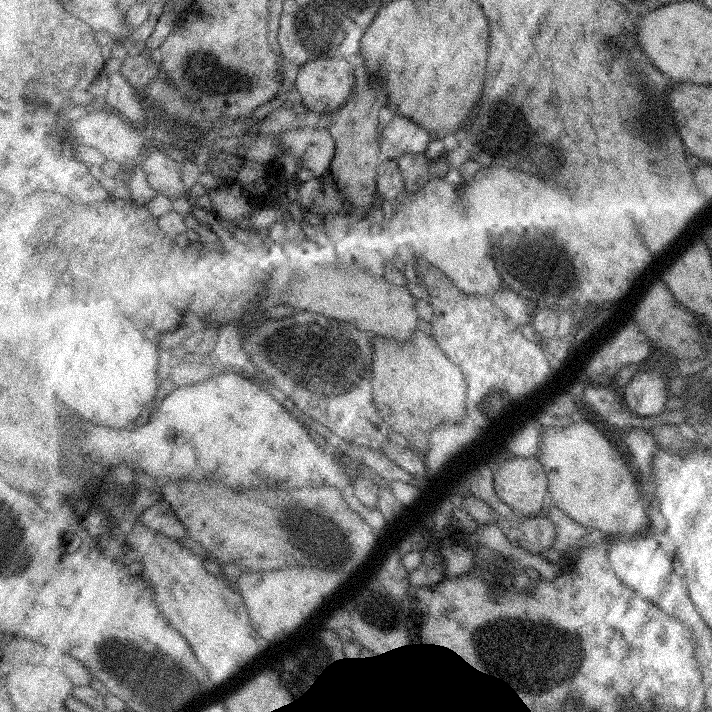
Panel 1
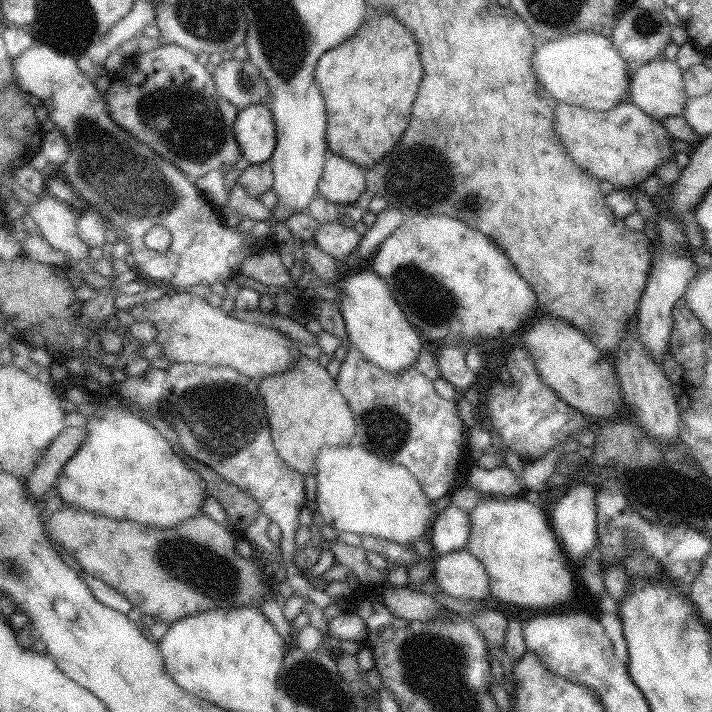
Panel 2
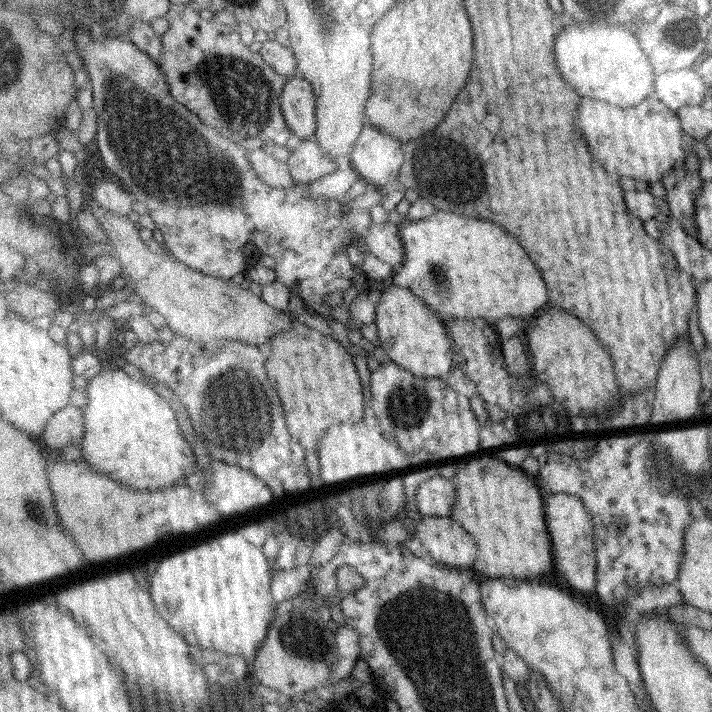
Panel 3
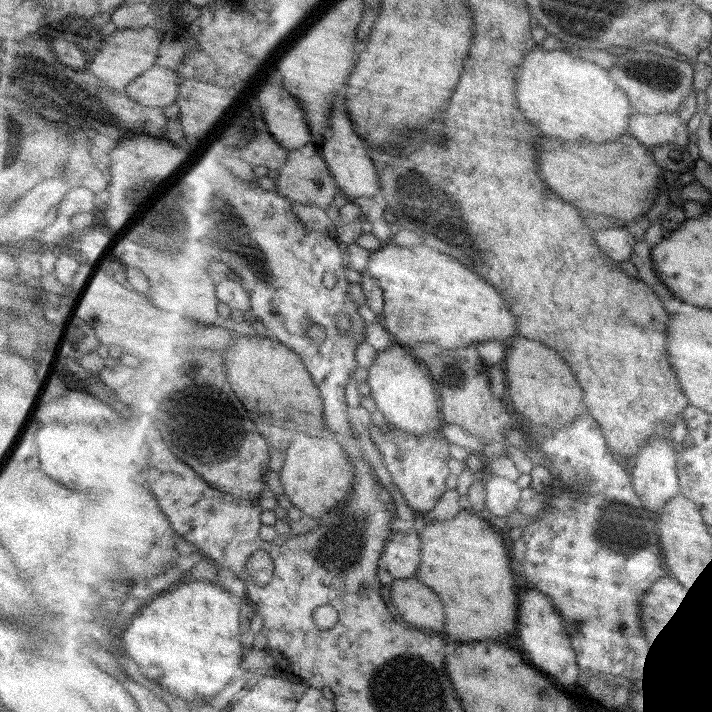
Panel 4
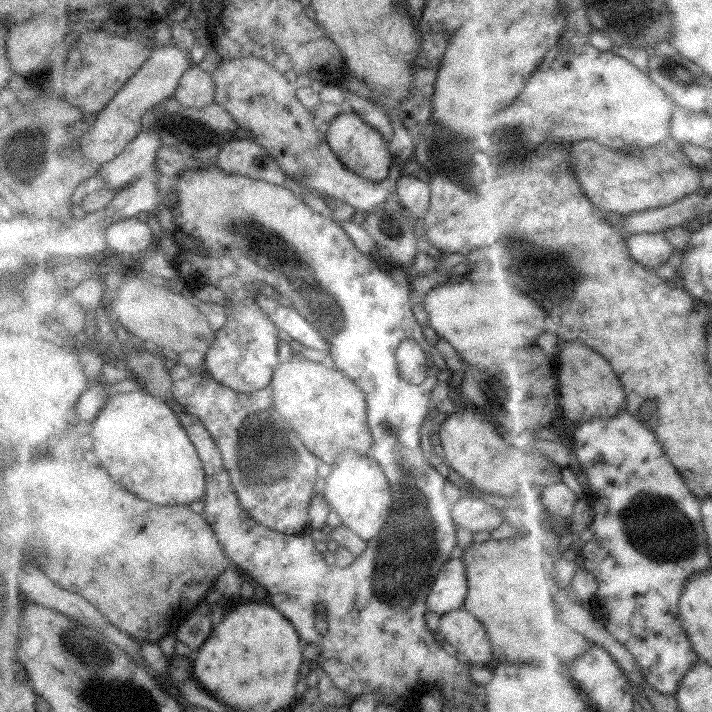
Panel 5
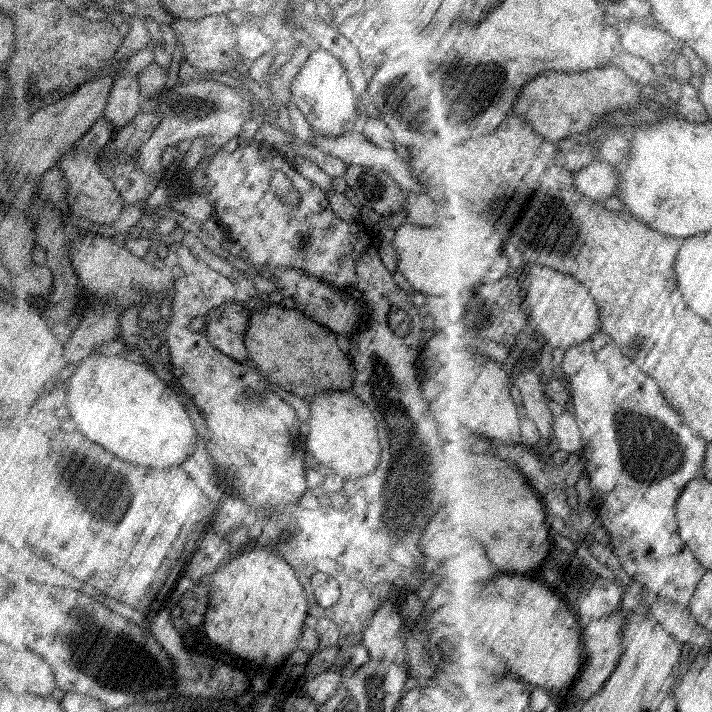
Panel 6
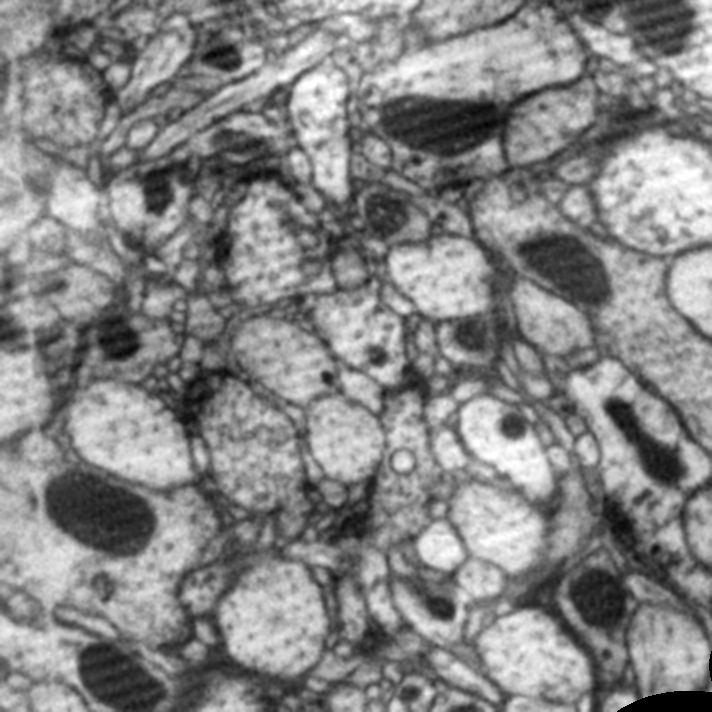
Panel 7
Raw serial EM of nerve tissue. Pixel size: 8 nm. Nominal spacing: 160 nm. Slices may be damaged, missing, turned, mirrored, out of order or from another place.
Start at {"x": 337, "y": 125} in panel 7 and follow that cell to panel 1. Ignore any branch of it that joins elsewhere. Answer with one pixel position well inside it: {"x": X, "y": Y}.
{"x": 325, "y": 85}

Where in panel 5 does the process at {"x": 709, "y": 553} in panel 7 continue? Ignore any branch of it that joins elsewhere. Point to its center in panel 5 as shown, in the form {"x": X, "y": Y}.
{"x": 710, "y": 607}

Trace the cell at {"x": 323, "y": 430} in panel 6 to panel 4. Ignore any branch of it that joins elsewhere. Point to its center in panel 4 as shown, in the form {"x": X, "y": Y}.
{"x": 318, "y": 476}

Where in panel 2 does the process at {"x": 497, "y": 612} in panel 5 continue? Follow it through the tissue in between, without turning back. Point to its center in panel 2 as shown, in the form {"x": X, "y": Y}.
{"x": 528, "y": 568}

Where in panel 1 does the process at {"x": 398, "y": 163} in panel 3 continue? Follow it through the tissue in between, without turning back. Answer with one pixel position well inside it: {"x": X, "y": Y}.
{"x": 403, "y": 136}

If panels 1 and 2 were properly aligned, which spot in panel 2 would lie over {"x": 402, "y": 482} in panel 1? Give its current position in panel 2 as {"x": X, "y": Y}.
{"x": 305, "y": 526}

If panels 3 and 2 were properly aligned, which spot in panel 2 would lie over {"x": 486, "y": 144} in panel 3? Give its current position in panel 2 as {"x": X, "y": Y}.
{"x": 447, "y": 147}

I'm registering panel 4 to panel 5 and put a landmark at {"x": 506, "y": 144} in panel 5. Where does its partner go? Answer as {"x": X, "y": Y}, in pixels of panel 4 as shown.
{"x": 439, "y": 126}

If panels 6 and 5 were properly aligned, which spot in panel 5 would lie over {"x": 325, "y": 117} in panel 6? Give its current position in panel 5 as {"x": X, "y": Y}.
{"x": 354, "y": 162}

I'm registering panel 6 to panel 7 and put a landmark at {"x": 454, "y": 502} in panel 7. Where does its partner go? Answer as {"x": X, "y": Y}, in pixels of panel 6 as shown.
{"x": 438, "y": 485}

